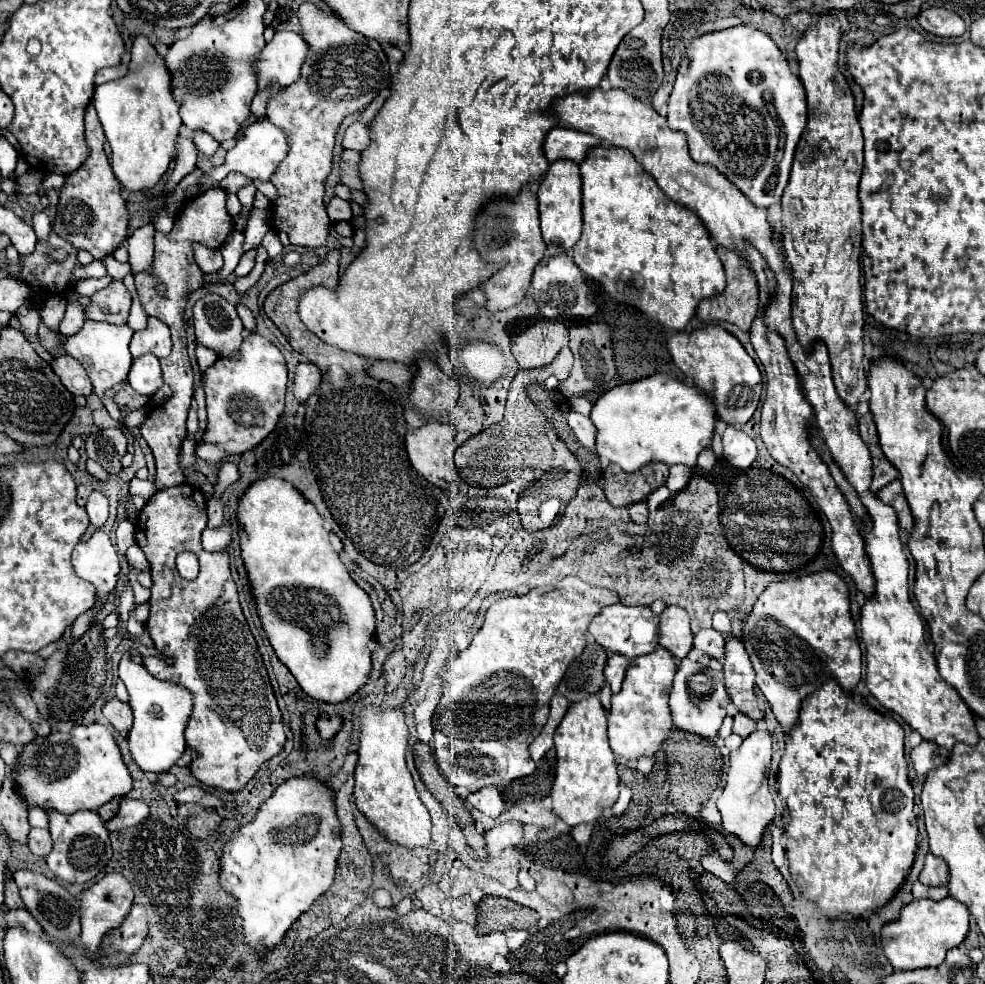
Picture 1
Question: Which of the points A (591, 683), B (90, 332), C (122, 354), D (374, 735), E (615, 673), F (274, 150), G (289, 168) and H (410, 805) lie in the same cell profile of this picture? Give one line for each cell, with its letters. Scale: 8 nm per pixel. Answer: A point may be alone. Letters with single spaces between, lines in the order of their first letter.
A
B C
D H
E
F
G

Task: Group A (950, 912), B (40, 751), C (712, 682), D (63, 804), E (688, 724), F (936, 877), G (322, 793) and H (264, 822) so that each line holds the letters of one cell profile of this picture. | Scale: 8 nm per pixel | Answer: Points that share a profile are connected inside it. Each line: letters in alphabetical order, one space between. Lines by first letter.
A
B D
C E
F
G H

